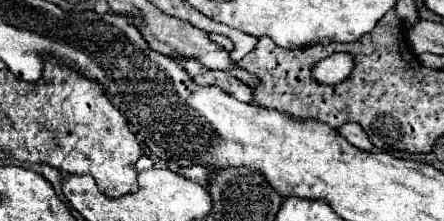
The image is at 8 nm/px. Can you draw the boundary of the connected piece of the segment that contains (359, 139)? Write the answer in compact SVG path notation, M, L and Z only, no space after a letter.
M346 123L344 127L340 127L338 129L346 139L348 139L348 143L352 143L354 147L358 147L358 149L362 149L362 151L372 151L372 141L370 141L370 137L366 135L366 131L360 127L360 125L356 125L356 123Z

